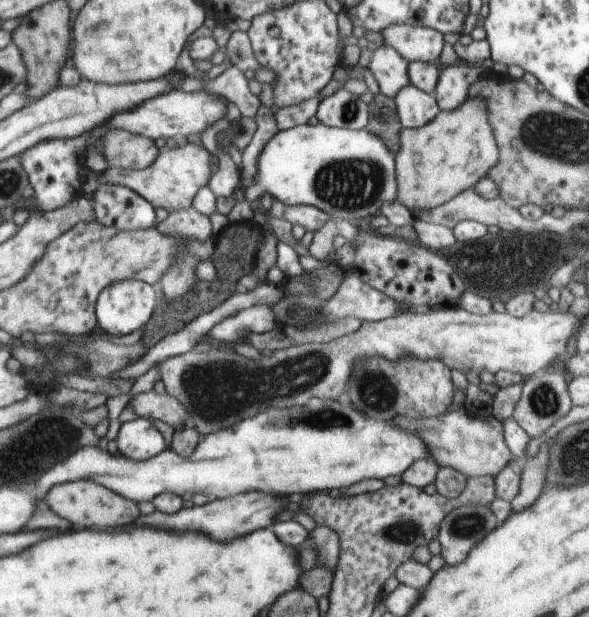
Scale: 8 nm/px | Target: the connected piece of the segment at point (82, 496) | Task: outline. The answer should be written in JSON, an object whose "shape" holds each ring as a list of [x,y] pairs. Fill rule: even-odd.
{"shape":[[[77,480],[53,486],[44,501],[73,528],[95,527],[98,531],[104,531],[111,527],[127,527],[142,515],[134,501],[91,480]]]}

